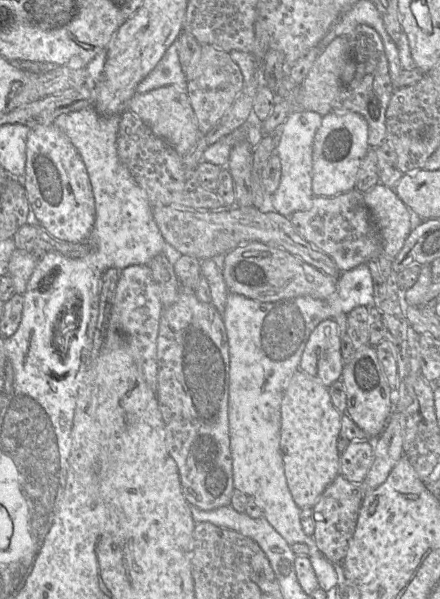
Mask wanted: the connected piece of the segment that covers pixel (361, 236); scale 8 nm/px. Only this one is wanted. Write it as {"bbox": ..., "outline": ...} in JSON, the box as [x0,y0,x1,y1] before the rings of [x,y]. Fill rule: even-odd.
{"bbox":[290,189,383,272],"outline":[[[357,189],[334,196],[313,198],[313,206],[308,211],[293,213],[290,220],[297,232],[310,244],[329,255],[341,272],[349,271],[370,260],[379,260],[383,255],[383,240],[379,228],[365,203],[363,193]]]}

